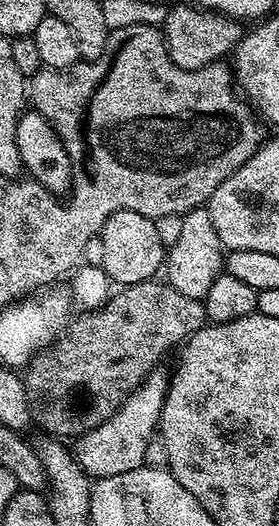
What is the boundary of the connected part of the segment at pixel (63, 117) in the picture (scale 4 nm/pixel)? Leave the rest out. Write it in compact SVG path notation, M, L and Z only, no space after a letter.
M127 29L112 30L109 34L109 43L105 45L105 52L98 60L78 62L69 68L42 66L31 78L32 107L43 113L50 126L56 130L57 137L63 142L73 166L79 166L74 162L79 162L83 156L87 156L87 154L81 154L81 150L83 150L81 140L85 138L83 134L87 134L87 106L95 104L95 82L105 72L104 58L111 58L113 62L121 59L121 56L111 56L111 54L121 54L121 48L112 48L112 46L121 46L121 38L123 38L123 42L129 42Z

